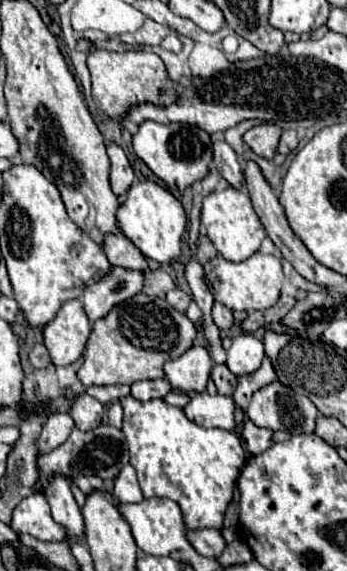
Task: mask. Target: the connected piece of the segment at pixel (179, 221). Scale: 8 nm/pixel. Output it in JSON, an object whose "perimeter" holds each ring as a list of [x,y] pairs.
{"perimeter":[[[153,181],[131,185],[125,203],[121,203],[117,209],[117,223],[123,235],[131,239],[147,259],[153,259],[157,263],[171,263],[181,255],[181,235],[185,233],[187,217],[183,205],[161,185]]]}

